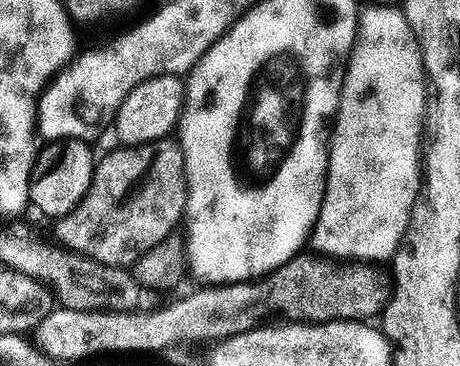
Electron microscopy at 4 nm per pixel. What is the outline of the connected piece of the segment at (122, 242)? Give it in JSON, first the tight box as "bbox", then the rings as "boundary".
{"bbox":[55,138,188,268],"boundary":[[[175,138],[155,139],[149,143],[139,143],[133,147],[116,145],[113,151],[108,151],[104,156],[95,160],[92,168],[90,189],[78,201],[70,213],[59,216],[55,220],[55,242],[59,246],[77,251],[79,255],[90,257],[99,263],[111,267],[131,268],[140,260],[140,255],[154,245],[158,245],[181,226],[184,217],[184,205],[188,186],[184,180],[184,154],[179,142]]]}

